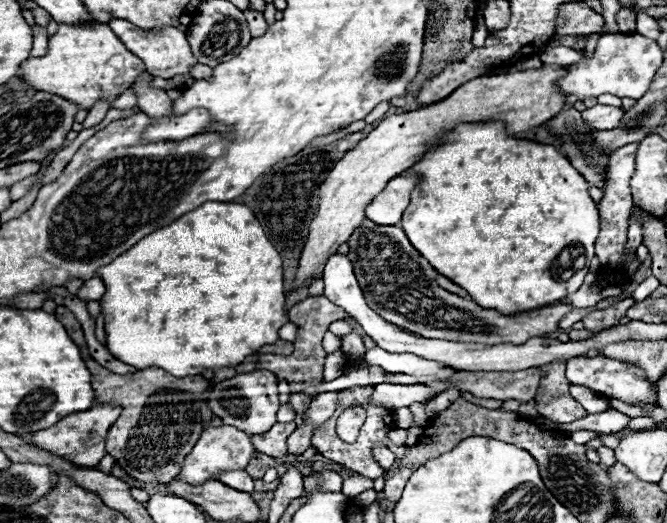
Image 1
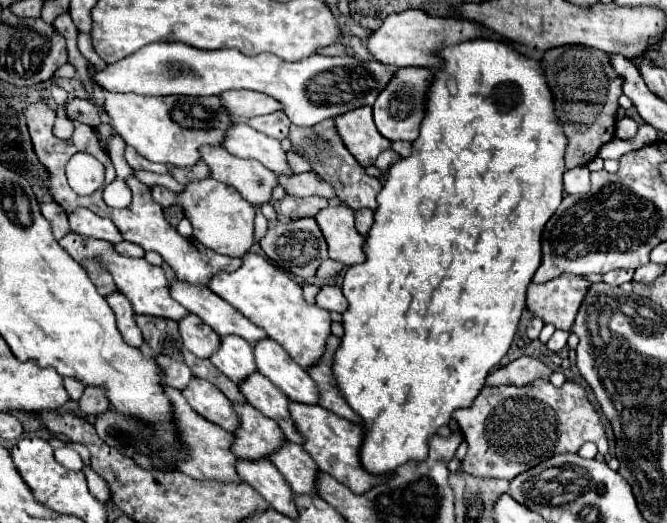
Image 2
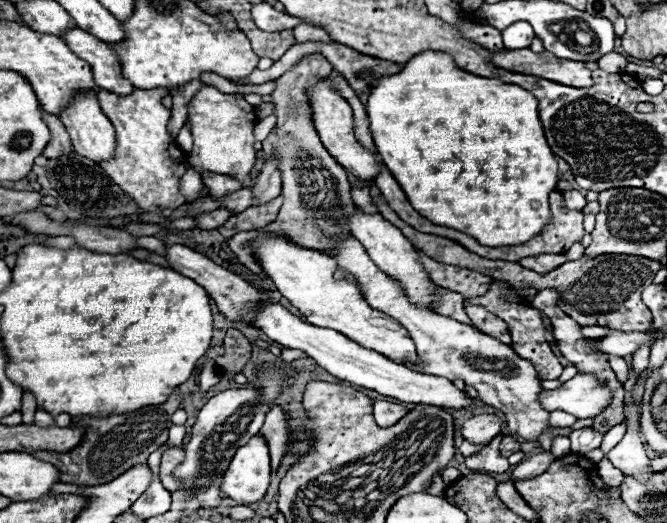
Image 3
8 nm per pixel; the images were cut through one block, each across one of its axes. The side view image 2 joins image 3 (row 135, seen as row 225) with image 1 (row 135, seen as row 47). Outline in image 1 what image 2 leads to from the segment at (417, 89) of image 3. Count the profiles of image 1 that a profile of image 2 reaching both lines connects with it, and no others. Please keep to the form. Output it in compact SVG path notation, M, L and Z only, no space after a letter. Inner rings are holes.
M502 122L460 124L412 168L418 170L422 182L412 190L410 206L402 214L402 230L442 276L464 288L482 308L494 308L502 314L544 308L580 288L594 258L600 218L588 194L588 182L558 148L508 136ZM576 242L584 246L588 262L567 282L556 282L550 266L564 248Z

